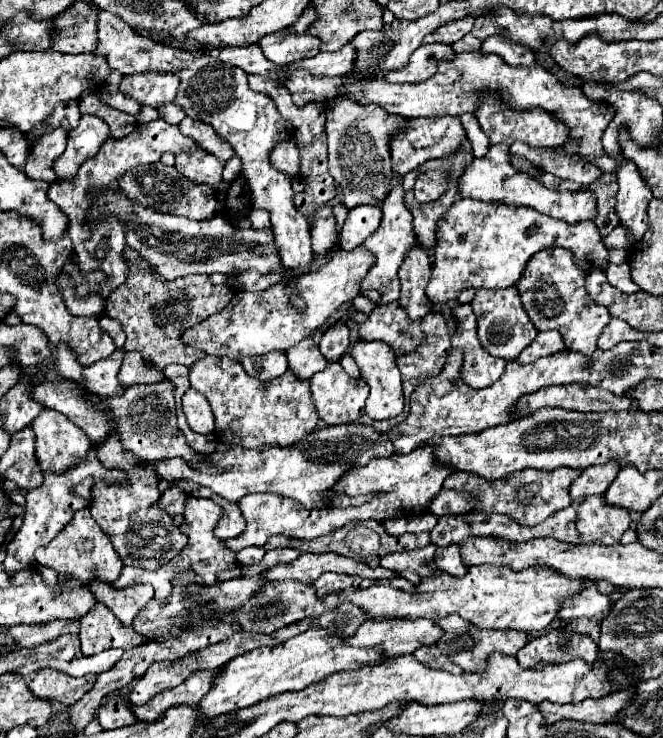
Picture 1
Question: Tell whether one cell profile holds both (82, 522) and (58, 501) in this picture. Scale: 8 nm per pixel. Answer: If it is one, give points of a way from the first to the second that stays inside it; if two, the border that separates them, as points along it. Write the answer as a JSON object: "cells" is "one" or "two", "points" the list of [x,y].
{"cells":"two","points":[[48,545],[50,540],[53,540],[65,528],[65,525],[71,522],[77,511],[85,507],[90,508]]}

